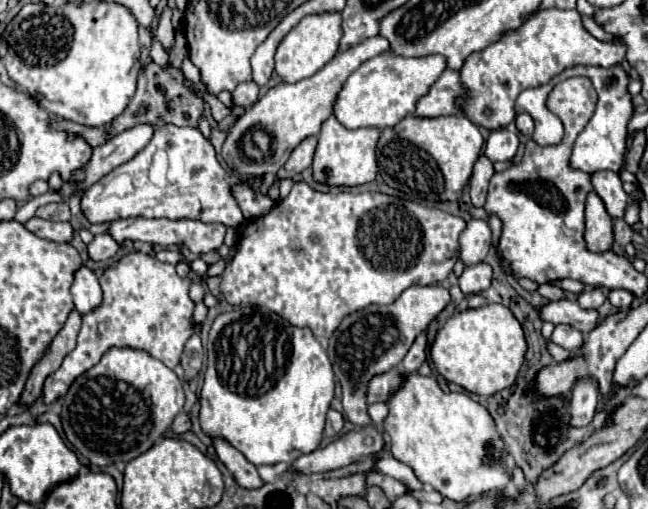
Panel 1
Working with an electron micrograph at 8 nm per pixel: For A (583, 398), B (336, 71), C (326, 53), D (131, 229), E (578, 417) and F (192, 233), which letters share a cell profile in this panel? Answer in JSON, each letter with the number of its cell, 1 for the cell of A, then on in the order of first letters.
{"A":1,"B":2,"C":3,"D":4,"E":1,"F":4}

